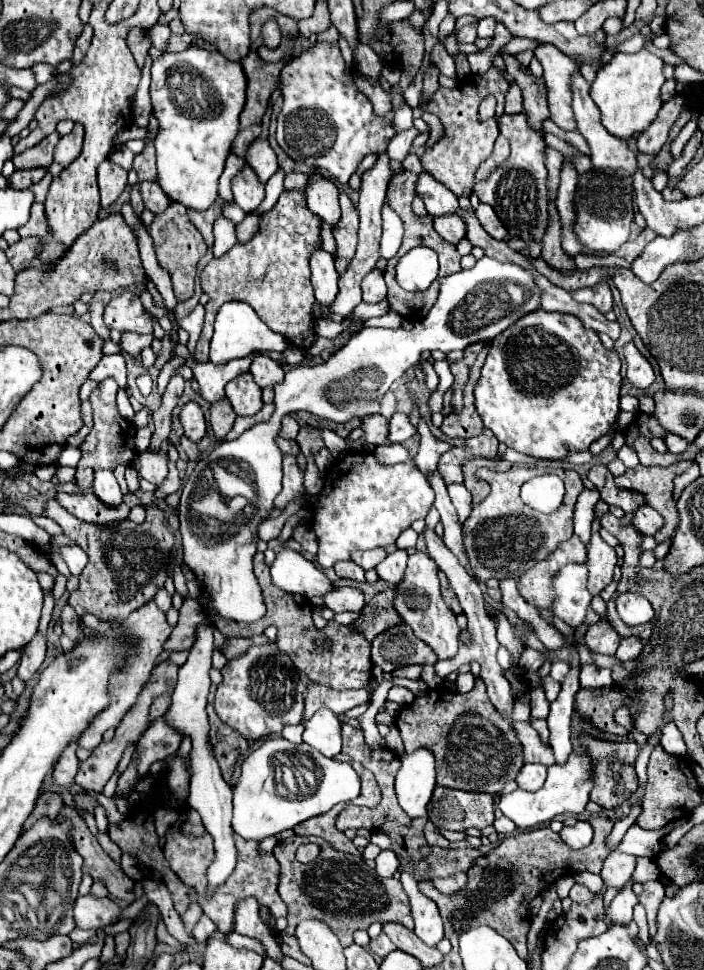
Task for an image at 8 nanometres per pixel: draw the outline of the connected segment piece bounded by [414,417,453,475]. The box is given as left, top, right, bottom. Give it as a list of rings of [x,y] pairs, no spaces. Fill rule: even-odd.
[[[420,417],[417,426],[417,431],[422,435],[422,441],[420,441],[420,451],[418,455],[414,457],[414,463],[416,467],[424,473],[424,475],[430,475],[430,471],[436,471],[436,465],[438,465],[438,459],[444,451],[448,451],[453,446],[446,441],[440,441],[436,439],[424,420],[424,417]]]

